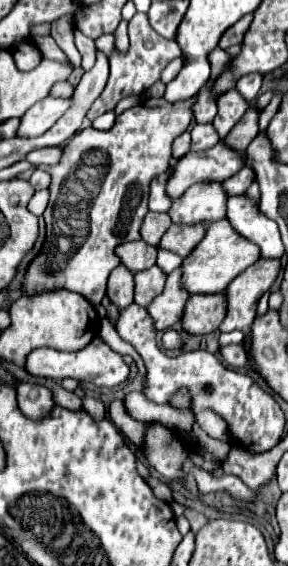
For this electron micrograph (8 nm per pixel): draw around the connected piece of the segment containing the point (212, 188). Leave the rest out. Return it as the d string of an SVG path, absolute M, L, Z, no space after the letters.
M209 181L205 185L189 187L181 197L173 201L169 215L179 223L199 223L199 221L219 221L225 217L227 191L221 183Z

